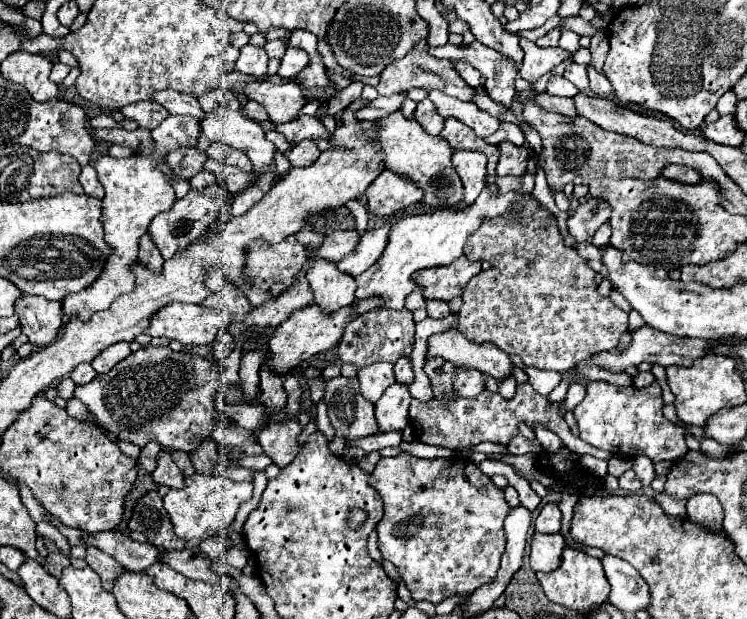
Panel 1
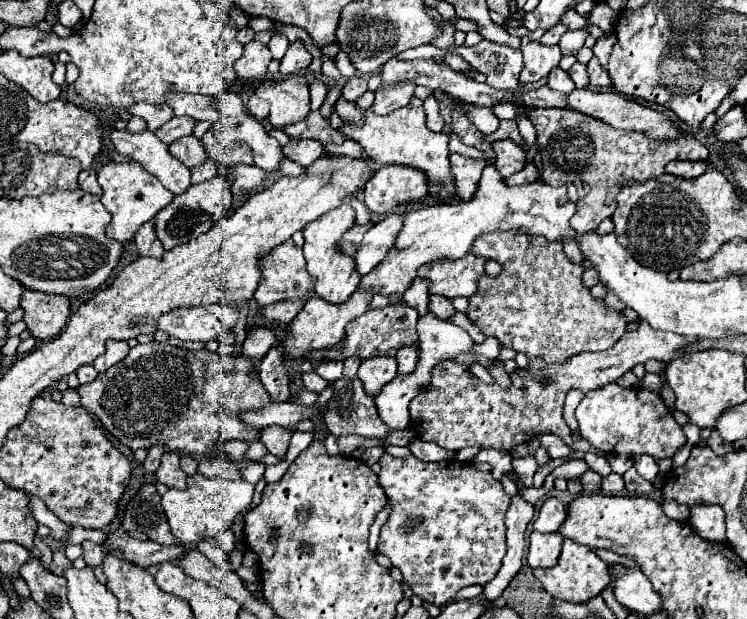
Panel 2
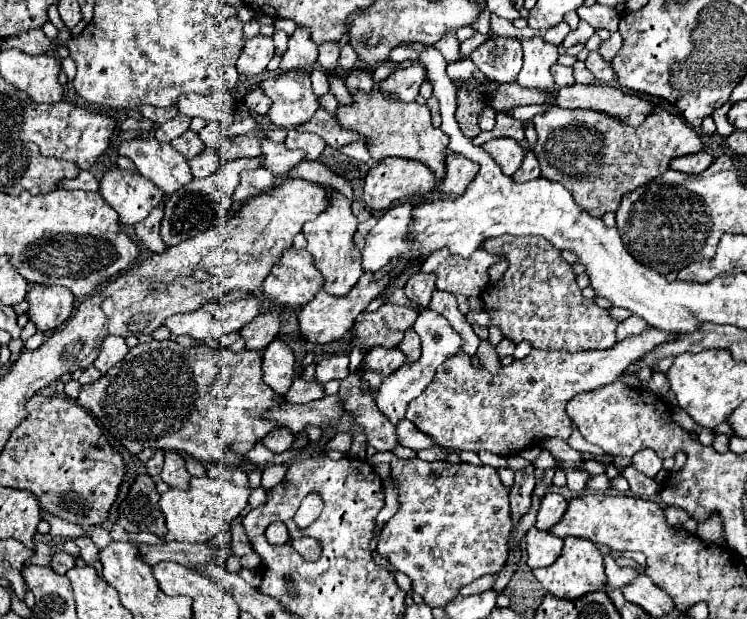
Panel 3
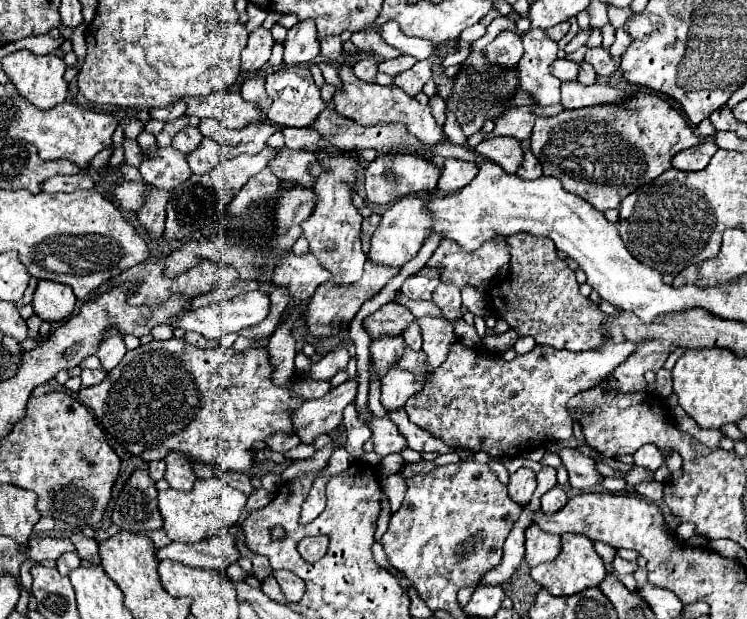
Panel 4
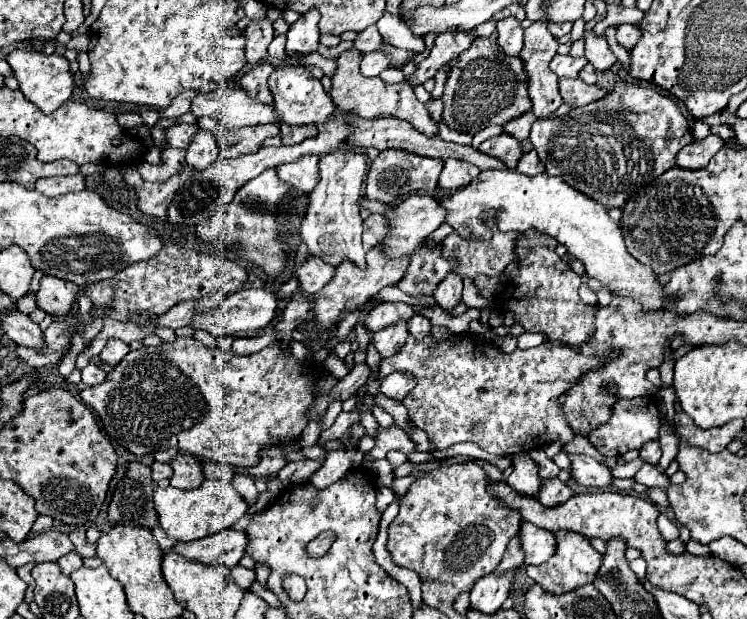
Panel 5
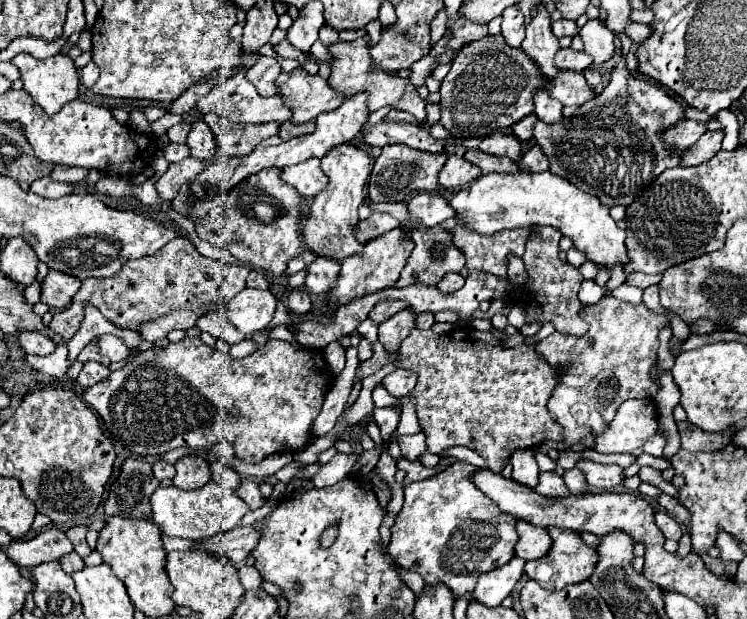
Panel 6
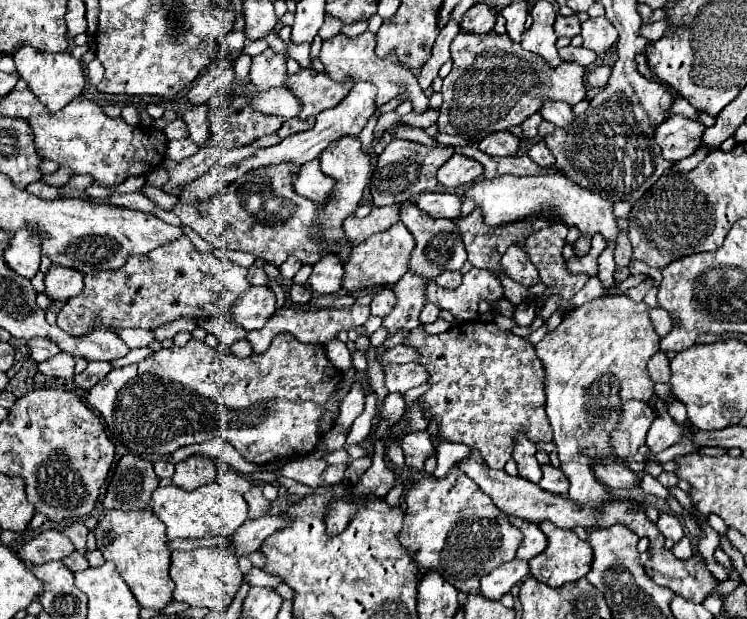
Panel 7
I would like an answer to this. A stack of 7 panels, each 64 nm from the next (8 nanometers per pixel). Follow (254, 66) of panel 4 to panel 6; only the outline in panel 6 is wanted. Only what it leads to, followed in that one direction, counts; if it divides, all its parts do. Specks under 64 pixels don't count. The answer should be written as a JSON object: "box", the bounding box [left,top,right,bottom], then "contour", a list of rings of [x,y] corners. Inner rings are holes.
{"box":[242,2,278,52],"contour":[[[272,2],[254,4],[250,10],[246,10],[242,48],[246,52],[256,52],[262,44],[270,40],[276,24],[278,24],[278,14]]]}

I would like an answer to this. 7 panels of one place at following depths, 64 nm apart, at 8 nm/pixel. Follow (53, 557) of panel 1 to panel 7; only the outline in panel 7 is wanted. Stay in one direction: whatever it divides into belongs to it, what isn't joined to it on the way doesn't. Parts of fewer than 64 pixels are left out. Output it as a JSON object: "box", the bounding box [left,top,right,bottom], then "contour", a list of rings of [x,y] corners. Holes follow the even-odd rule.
{"box":[62,552,90,572],"contour":[[[74,552],[74,554],[70,554],[68,558],[64,558],[62,560],[72,572],[80,572],[80,570],[86,570],[90,564],[88,564],[88,560],[86,560],[86,556],[82,554],[82,552]]]}

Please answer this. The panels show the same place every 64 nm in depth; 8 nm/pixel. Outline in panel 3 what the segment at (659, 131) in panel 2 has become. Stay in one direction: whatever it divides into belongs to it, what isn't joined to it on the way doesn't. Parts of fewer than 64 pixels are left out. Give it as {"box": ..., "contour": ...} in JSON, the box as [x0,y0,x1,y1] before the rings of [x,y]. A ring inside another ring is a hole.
{"box":[558,84,650,126],"contour":[[[572,84],[560,88],[558,96],[560,108],[590,108],[612,114],[626,124],[640,126],[644,116],[650,112],[650,104],[638,96],[632,96],[620,88],[606,84]]]}

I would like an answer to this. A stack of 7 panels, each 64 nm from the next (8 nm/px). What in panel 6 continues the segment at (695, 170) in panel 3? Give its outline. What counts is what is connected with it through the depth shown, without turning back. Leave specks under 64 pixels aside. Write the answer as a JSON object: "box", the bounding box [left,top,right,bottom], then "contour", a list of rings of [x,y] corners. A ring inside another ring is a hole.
{"box":[682,130,724,166],"contour":[[[724,130],[704,132],[700,136],[700,140],[682,156],[682,164],[684,166],[696,166],[696,164],[702,164],[704,160],[710,160],[710,156],[720,150],[722,138],[724,138]]]}

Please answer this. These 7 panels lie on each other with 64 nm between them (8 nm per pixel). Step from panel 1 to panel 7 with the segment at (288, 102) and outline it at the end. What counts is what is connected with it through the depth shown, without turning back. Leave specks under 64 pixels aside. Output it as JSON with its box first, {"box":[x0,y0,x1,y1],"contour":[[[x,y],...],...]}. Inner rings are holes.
{"box":[286,68,352,118],"contour":[[[300,68],[286,86],[302,100],[304,108],[298,114],[298,118],[310,118],[316,116],[322,110],[332,108],[336,102],[340,102],[352,88],[352,80],[336,82],[324,72],[316,72],[314,68]]]}

